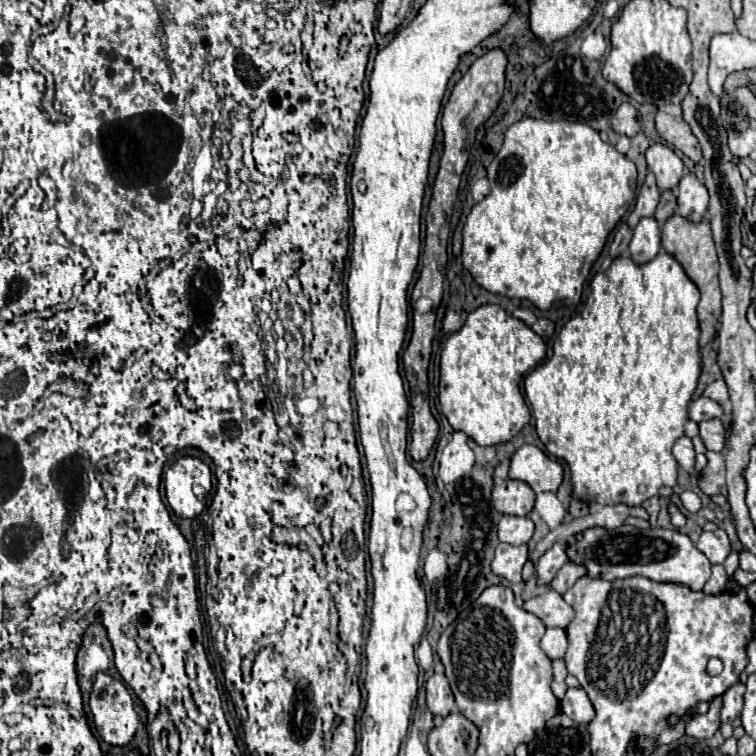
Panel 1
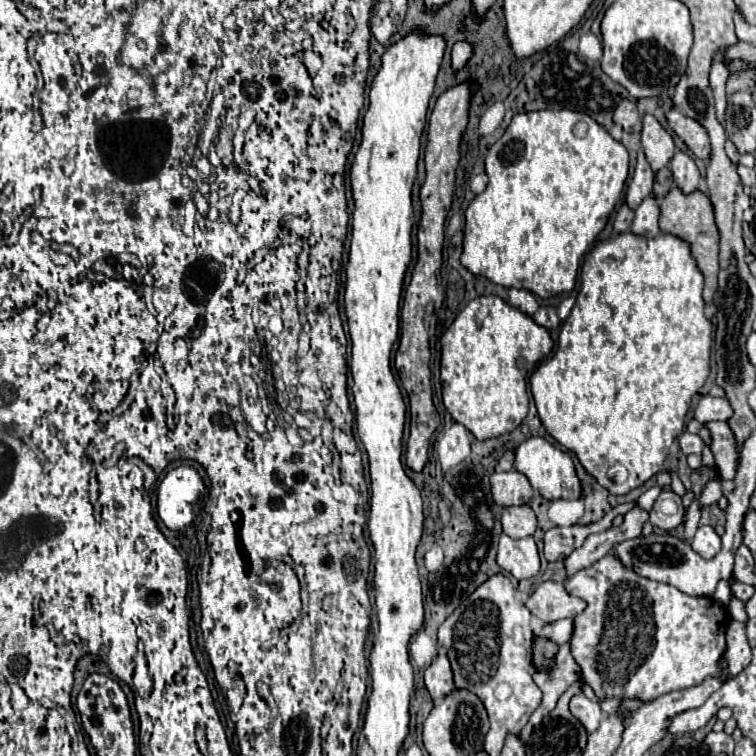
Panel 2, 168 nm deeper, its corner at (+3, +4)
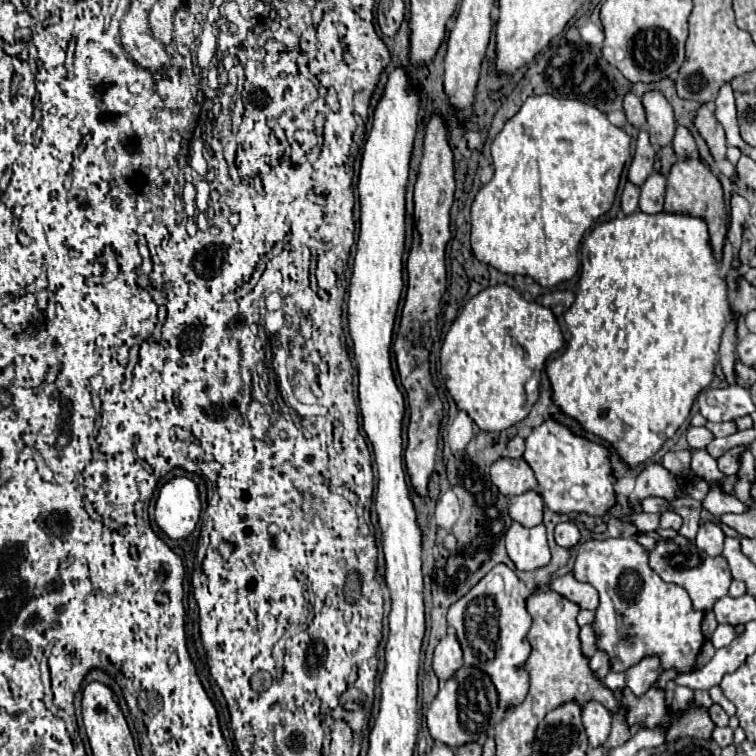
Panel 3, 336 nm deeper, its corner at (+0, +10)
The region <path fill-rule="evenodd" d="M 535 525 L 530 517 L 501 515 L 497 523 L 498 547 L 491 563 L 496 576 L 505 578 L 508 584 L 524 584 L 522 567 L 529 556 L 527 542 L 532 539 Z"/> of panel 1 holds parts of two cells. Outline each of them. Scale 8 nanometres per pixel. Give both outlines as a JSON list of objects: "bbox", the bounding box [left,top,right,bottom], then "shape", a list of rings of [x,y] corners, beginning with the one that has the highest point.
[{"bbox":[497,515,535,546],"shape":[[[501,515],[497,523],[497,535],[499,543],[521,546],[532,539],[535,525],[530,517]]]},{"bbox":[491,543,529,587],"shape":[[[499,543],[491,563],[492,572],[496,576],[505,578],[512,587],[516,587],[514,584],[524,584],[521,571],[529,556],[528,548],[527,544],[511,546]]]}]

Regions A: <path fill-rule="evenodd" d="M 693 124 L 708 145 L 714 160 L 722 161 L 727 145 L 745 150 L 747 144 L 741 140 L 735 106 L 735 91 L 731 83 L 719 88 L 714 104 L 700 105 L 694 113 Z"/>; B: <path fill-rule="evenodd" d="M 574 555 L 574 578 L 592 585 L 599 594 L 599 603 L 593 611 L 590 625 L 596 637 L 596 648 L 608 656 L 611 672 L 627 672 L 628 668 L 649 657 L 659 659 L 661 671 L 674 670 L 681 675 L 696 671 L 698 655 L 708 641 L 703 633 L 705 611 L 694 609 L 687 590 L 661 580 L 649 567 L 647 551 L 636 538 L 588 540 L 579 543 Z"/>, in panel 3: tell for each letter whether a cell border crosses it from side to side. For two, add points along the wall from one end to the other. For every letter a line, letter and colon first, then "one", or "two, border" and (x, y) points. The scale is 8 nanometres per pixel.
A: two, border (714, 104), (712, 112), (723, 130), (727, 144)
B: one

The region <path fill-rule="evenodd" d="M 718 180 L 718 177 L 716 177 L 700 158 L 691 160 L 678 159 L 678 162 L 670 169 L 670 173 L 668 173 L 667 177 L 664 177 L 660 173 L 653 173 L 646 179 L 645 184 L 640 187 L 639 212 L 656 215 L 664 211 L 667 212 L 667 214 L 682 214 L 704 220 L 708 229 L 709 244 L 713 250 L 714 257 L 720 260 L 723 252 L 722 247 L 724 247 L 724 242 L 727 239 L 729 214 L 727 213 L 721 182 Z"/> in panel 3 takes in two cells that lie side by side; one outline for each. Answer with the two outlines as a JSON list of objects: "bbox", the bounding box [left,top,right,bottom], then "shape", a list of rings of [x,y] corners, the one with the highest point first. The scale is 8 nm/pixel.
[{"bbox":[665,159,729,258],"shape":[[[699,159],[680,160],[672,166],[666,177],[665,204],[667,214],[688,215],[704,220],[709,234],[709,244],[714,257],[722,258],[724,242],[727,239],[729,214],[718,177]]]},{"bbox":[639,173,666,215],"shape":[[[653,173],[640,187],[639,212],[648,215],[660,214],[665,204],[666,177]]]}]

